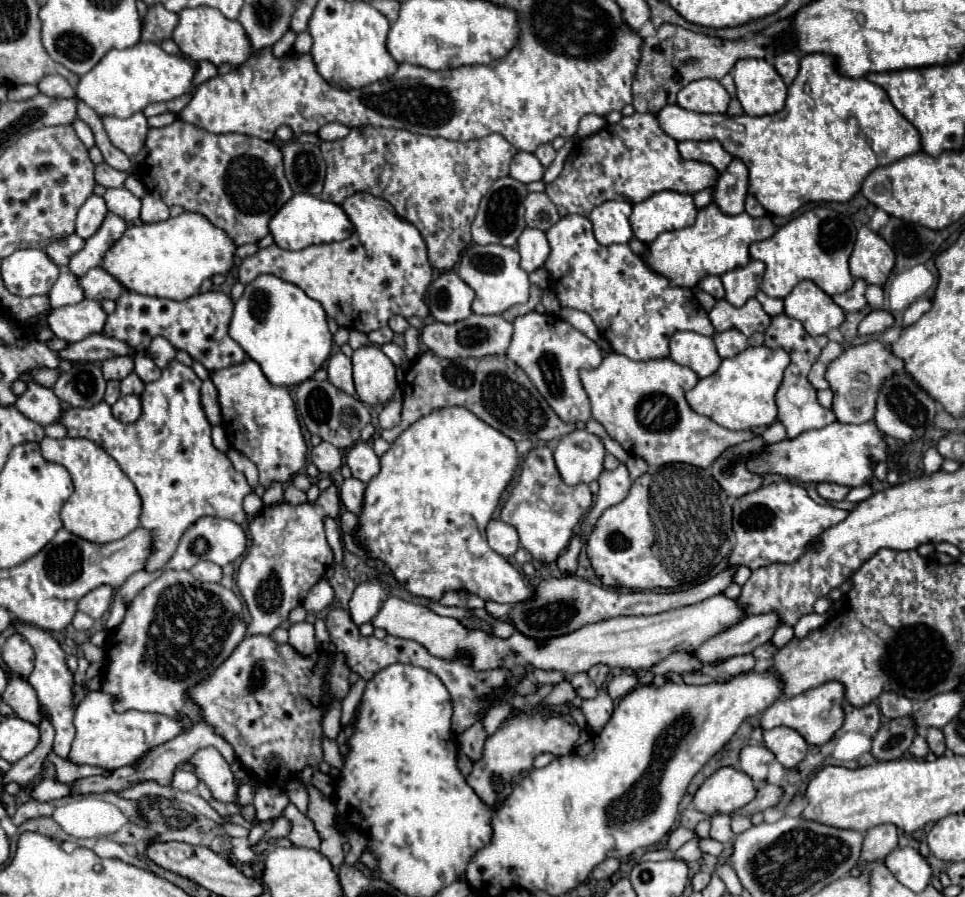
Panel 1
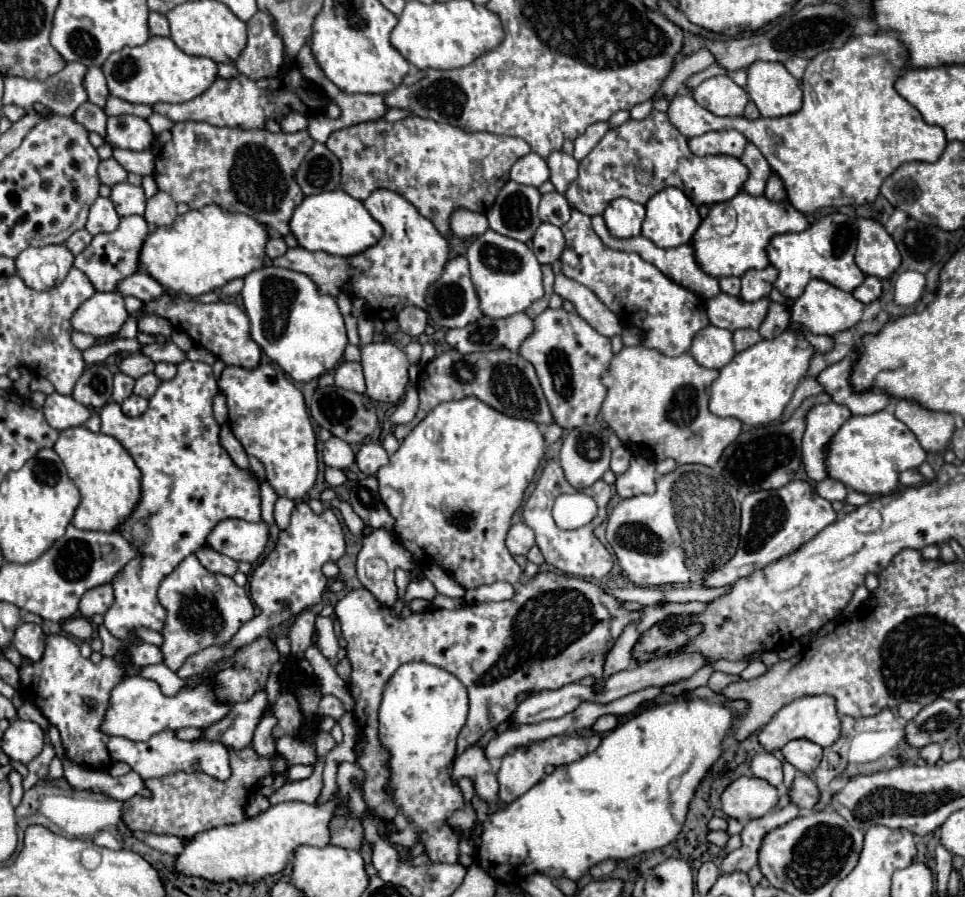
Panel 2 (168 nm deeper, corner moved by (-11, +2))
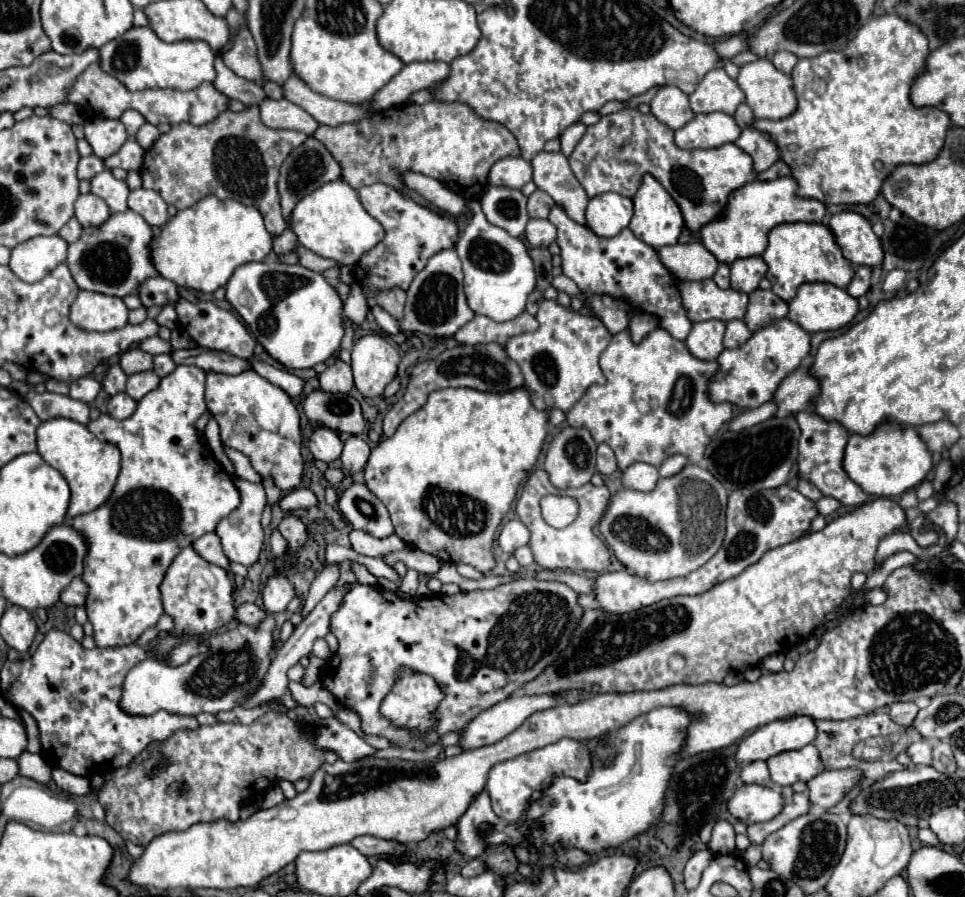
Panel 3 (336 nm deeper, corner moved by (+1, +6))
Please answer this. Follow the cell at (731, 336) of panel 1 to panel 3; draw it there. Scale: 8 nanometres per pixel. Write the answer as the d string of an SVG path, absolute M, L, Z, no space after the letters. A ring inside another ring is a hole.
M730 320L730 322L726 324L724 346L726 346L726 348L742 346L750 336L752 336L752 332L746 328L746 324L744 324L742 320Z

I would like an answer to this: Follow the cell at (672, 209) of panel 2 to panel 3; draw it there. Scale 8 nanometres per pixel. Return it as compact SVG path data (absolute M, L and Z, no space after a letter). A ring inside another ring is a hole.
M646 174L642 178L642 184L638 188L638 192L632 198L634 202L634 216L630 220L630 230L648 246L652 248L662 248L662 246L672 246L678 242L680 234L682 234L682 226L684 226L684 218L680 214L678 204L672 200L672 196L662 188L662 184L652 178L650 174Z

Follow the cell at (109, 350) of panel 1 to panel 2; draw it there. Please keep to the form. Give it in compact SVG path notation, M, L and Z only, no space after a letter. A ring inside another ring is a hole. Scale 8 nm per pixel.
M166 342L166 344L144 344L140 350L144 356L148 356L152 362L172 362L178 364L182 360L186 360L184 352L174 344L174 342Z

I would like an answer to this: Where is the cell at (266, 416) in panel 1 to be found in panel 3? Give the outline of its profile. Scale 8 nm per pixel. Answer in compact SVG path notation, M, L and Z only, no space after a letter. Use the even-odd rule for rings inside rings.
M246 370L238 376L208 372L206 406L220 426L222 442L248 456L252 468L262 478L272 476L276 486L284 492L300 484L304 470L300 454L300 416L290 396L282 388L274 386L254 370Z

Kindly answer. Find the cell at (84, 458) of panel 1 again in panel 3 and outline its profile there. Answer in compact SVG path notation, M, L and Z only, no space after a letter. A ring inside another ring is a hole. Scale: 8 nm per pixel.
M52 418L38 426L38 454L46 464L56 468L72 490L68 518L86 514L102 506L116 484L120 472L120 450L114 444L100 442L84 424L70 418Z

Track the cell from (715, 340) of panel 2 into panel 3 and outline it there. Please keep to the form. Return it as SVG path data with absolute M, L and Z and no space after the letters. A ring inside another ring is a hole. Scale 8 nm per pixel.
M722 320L698 322L690 330L686 338L686 346L700 360L716 360L724 350L722 346L724 330L726 330L726 322Z

